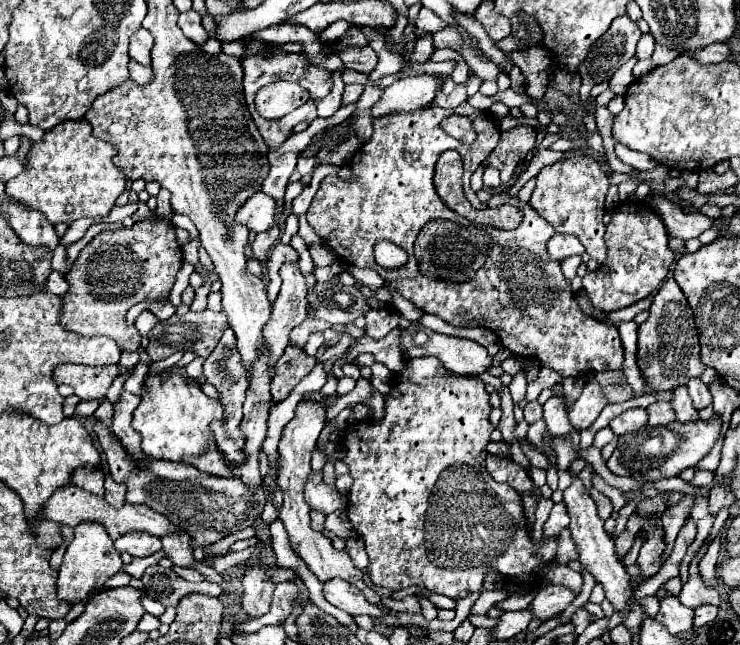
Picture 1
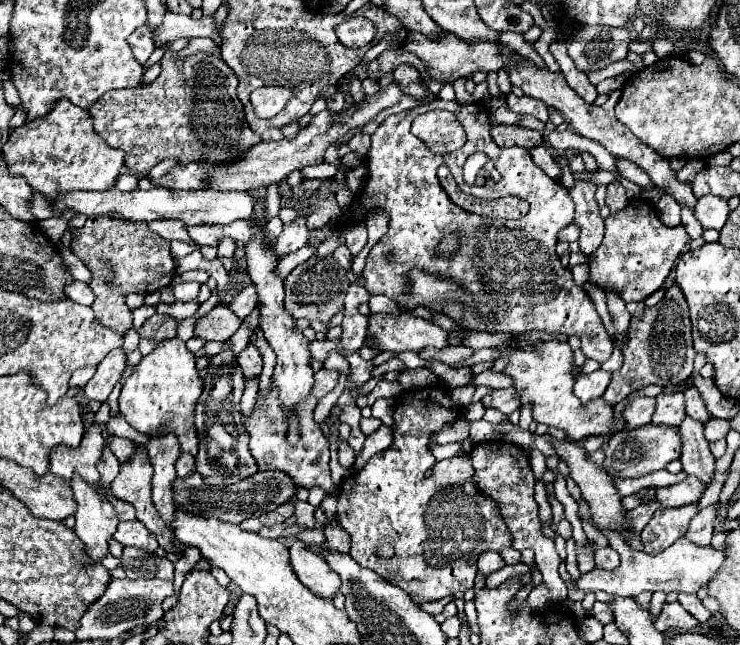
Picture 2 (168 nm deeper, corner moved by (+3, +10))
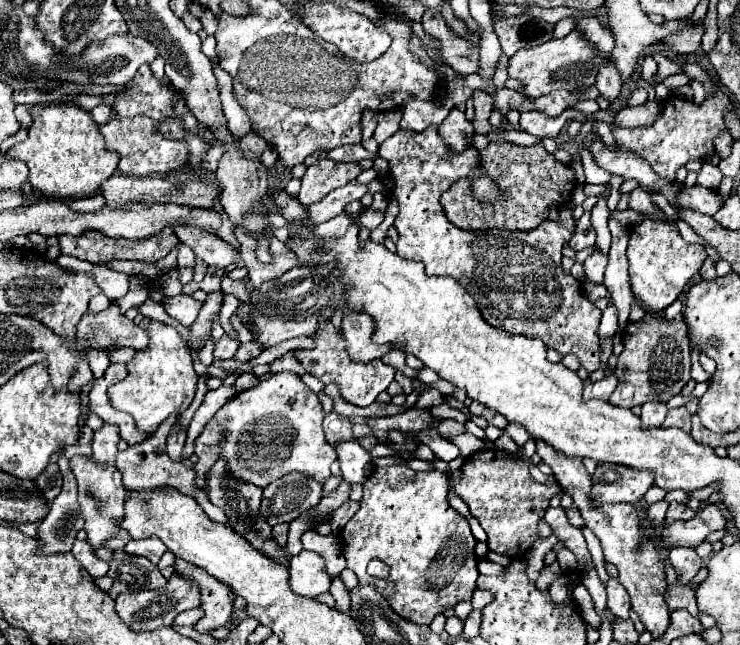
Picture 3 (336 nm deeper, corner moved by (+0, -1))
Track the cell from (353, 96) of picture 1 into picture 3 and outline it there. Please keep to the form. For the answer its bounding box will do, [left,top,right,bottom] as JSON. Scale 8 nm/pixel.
[362,110,378,140]

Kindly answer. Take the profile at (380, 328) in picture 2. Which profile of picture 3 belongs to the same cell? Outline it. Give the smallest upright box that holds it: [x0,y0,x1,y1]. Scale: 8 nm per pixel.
[342,312,392,362]

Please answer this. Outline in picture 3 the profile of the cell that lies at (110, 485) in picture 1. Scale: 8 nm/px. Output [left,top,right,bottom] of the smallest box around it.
[92,424,120,464]

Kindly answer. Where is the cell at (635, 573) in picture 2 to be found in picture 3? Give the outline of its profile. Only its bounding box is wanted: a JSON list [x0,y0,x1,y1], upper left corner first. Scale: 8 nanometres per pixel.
[666,582,698,618]

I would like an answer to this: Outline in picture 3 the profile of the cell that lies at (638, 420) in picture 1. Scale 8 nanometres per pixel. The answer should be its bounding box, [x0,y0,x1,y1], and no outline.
[640,402,668,426]

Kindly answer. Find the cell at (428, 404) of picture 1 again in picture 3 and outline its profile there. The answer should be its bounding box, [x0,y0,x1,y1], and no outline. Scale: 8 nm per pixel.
[342,466,478,624]

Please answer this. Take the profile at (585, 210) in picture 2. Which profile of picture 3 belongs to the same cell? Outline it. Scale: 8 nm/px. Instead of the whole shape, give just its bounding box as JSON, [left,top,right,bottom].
[584,252,608,284]

